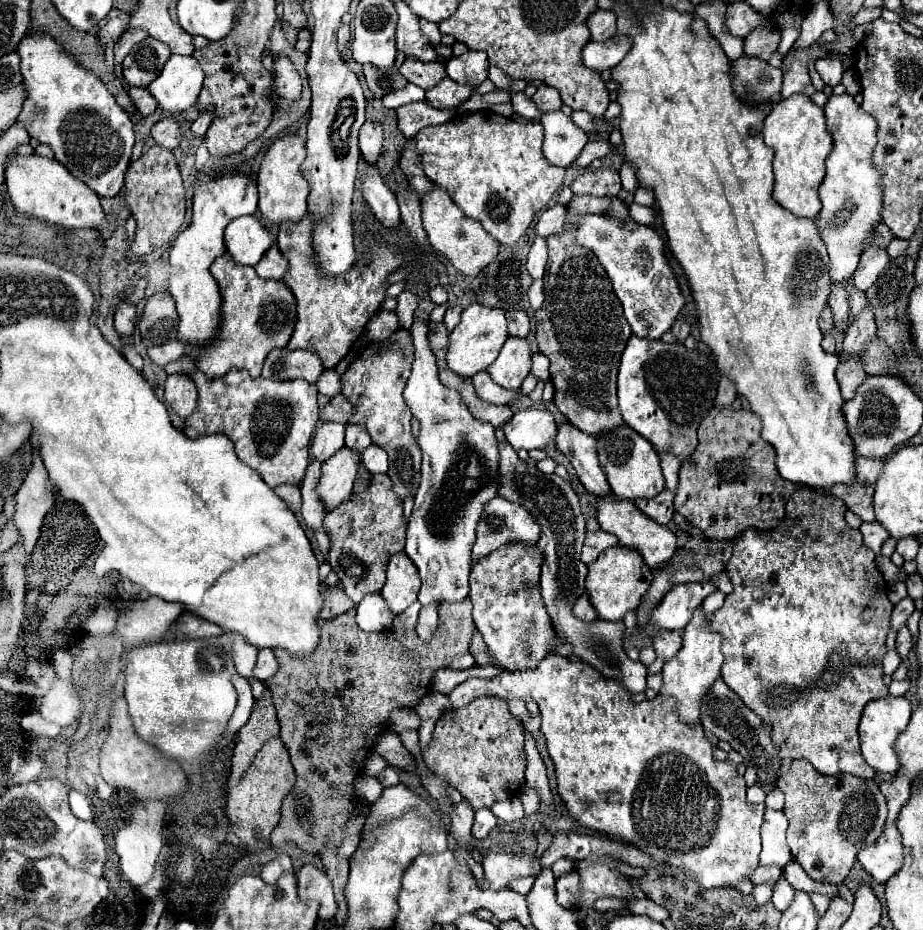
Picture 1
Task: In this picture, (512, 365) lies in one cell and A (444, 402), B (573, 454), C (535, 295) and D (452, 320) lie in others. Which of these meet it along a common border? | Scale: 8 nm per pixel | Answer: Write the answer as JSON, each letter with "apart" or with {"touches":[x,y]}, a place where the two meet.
{"A":"apart","B":"apart","C":"apart","D":"apart"}

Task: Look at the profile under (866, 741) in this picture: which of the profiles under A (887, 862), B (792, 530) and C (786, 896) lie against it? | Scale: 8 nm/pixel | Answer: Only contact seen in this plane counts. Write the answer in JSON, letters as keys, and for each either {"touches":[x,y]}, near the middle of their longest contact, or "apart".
{"A":"apart","B":{"touches":[858,733]},"C":"apart"}

